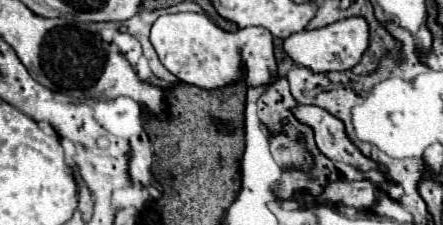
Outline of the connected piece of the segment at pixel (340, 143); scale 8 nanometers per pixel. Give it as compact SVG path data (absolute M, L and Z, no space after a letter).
M311 104L311 106L297 106L293 112L303 124L313 128L317 146L327 158L355 166L361 172L381 168L381 164L361 154L361 150L347 136L345 124L339 118L331 116L327 110Z

